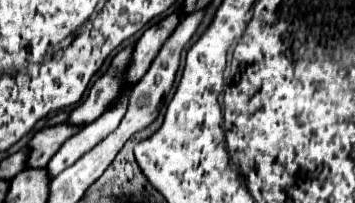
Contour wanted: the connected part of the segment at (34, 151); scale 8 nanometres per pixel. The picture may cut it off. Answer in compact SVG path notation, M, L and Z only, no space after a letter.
M62 122L56 126L46 126L44 130L36 132L36 136L28 144L30 146L28 166L46 166L50 158L60 150L60 146L80 130L82 126Z

